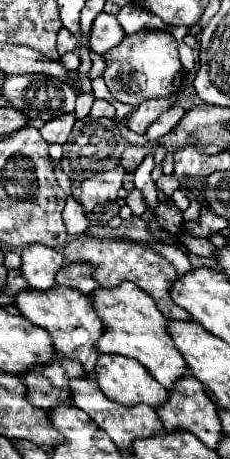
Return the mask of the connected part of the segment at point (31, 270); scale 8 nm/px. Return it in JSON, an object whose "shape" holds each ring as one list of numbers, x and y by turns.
{"shape":[[31,244,23,250,21,260,19,272,33,290,45,292,55,288,55,276,63,268,63,256,57,250,43,244]]}

